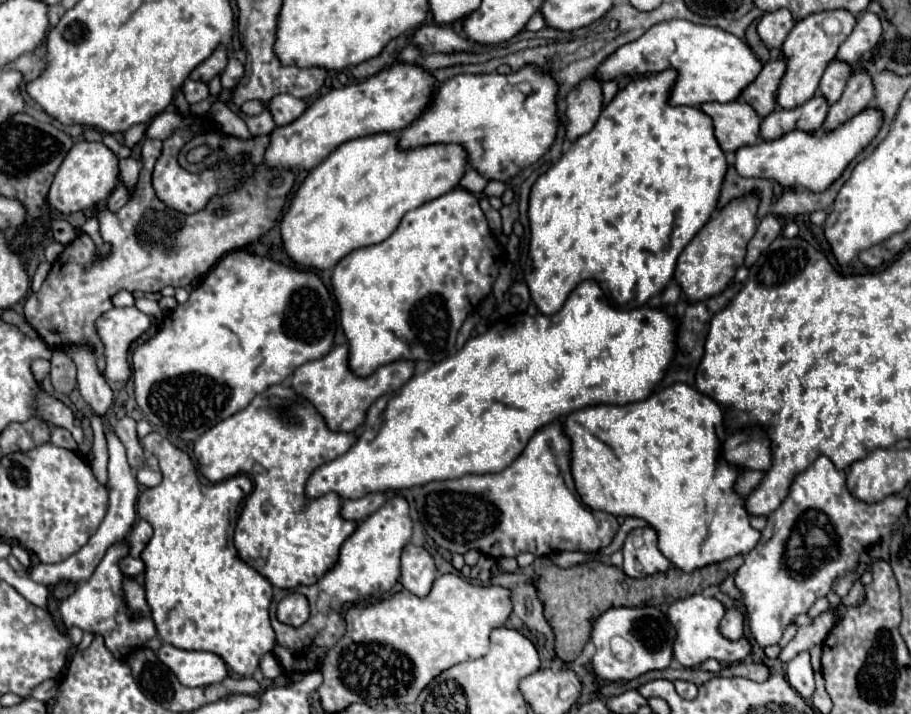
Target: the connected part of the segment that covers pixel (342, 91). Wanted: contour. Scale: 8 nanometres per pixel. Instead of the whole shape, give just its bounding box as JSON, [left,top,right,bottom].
[265,61,435,171]

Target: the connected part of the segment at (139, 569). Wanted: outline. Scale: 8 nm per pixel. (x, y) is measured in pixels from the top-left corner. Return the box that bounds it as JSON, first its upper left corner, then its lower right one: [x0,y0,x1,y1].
[119,555,145,577]

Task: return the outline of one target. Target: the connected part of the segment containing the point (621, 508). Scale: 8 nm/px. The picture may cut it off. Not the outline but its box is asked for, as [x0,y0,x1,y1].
[565,383,761,571]

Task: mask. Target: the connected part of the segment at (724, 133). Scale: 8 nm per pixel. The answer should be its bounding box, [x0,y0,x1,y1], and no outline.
[701,103,761,151]

